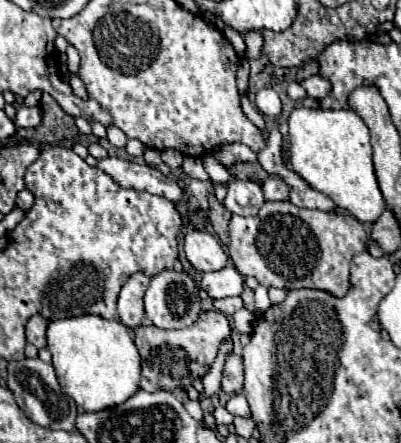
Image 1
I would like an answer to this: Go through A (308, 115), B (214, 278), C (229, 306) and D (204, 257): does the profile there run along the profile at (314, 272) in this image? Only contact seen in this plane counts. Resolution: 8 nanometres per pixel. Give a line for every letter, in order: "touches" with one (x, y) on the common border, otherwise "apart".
A: touches (351, 215)
B: touches (236, 269)
C: apart
D: touches (227, 253)

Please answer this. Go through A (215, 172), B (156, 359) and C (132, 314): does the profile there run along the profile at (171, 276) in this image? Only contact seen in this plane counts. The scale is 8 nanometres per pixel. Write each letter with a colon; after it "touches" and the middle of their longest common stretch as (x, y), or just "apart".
A: apart
B: touches (174, 328)
C: touches (143, 300)

